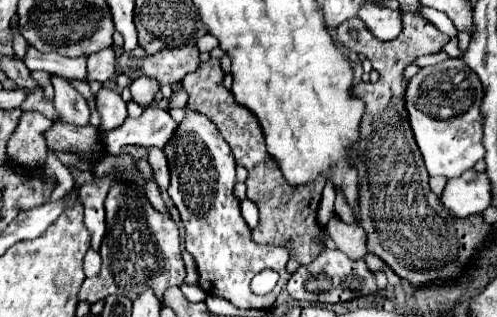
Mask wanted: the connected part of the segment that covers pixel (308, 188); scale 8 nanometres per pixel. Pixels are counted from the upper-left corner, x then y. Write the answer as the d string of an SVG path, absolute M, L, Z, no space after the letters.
M207 60L199 64L199 68L183 78L183 88L189 94L189 108L199 110L205 114L223 134L227 144L233 150L235 162L245 166L249 176L245 180L247 184L247 198L257 204L259 208L259 224L253 228L251 238L257 244L273 244L283 246L289 250L289 256L297 260L301 266L309 264L319 256L319 252L325 250L323 242L323 228L317 222L317 208L323 192L323 178L319 176L315 182L305 186L289 186L283 178L279 166L275 160L269 158L261 126L257 118L245 110L245 106L239 106L233 100L233 94L223 88L223 70L219 66L219 60Z

